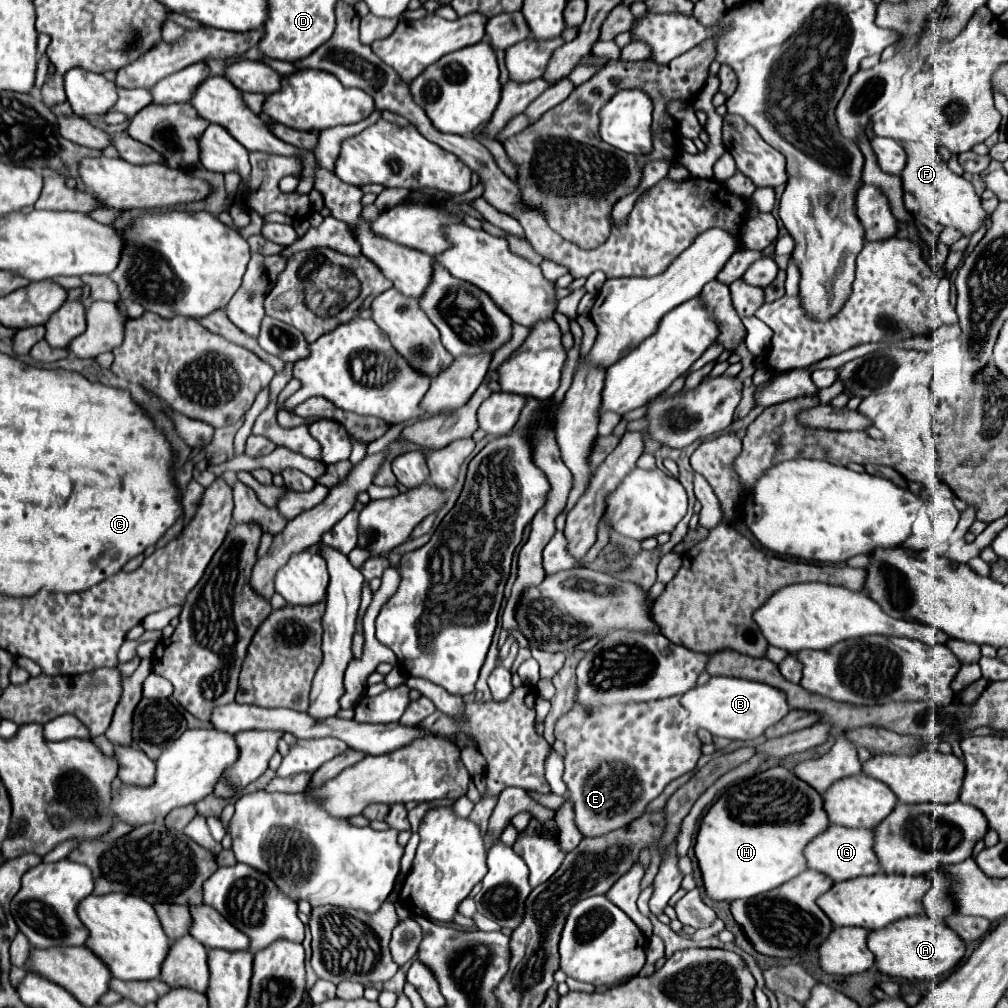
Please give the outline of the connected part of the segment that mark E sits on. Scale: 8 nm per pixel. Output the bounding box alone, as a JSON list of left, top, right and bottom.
[554,696,702,838]

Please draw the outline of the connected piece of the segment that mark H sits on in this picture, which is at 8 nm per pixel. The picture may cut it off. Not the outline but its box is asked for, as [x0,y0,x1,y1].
[694,766,828,902]

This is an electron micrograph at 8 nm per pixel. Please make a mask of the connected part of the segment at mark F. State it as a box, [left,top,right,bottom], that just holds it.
[900,140,988,236]

